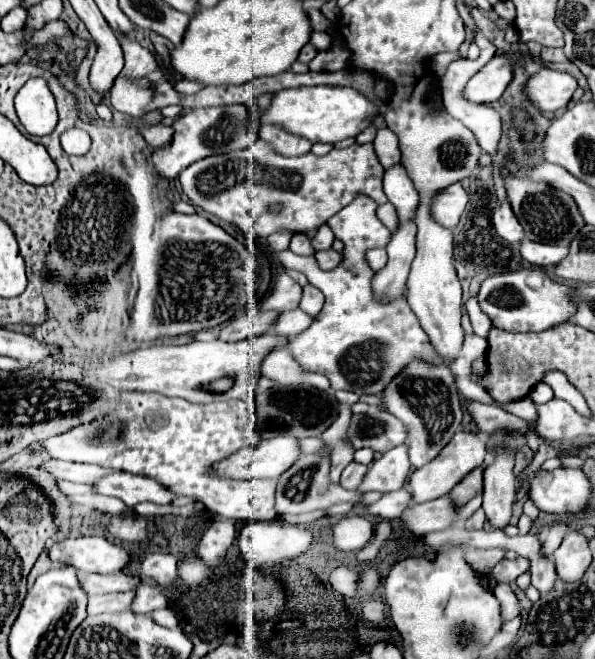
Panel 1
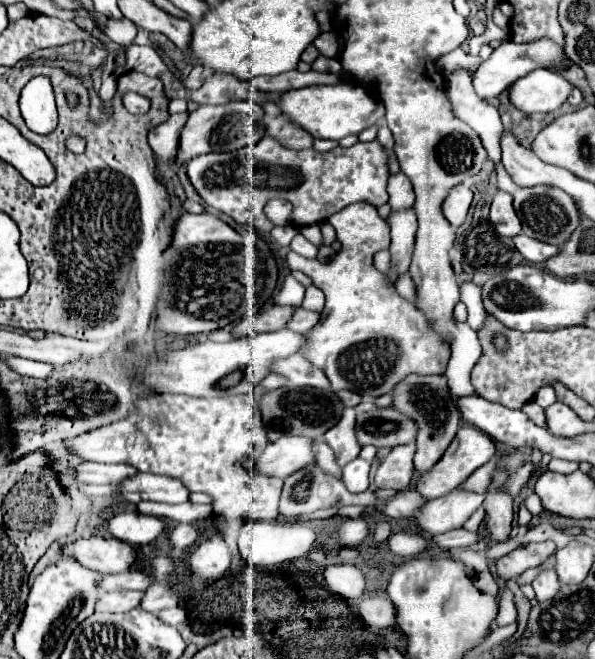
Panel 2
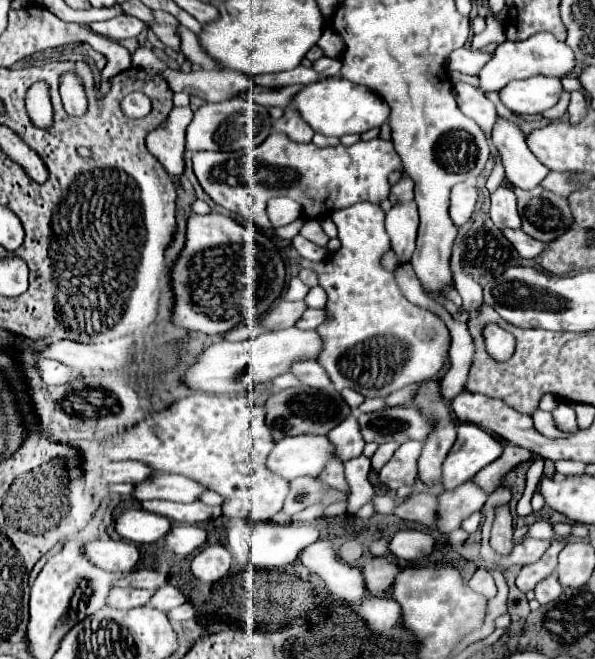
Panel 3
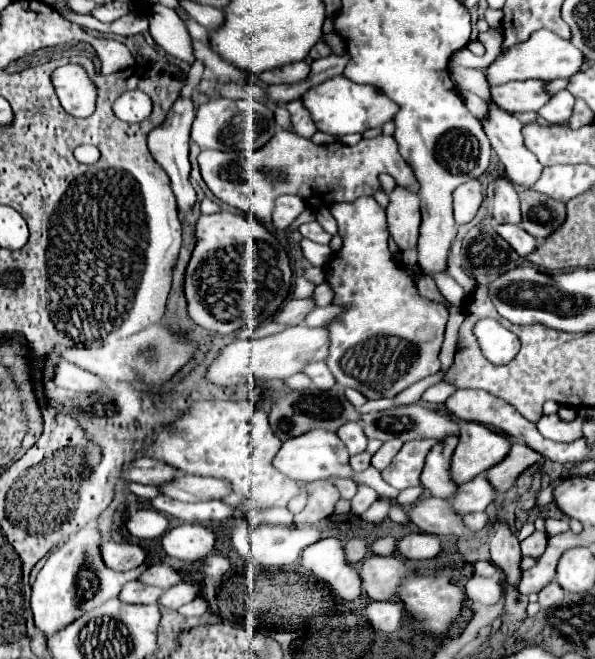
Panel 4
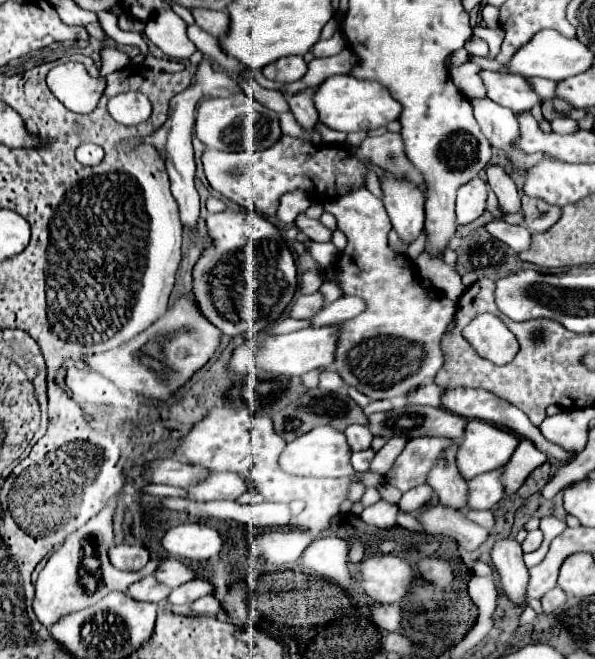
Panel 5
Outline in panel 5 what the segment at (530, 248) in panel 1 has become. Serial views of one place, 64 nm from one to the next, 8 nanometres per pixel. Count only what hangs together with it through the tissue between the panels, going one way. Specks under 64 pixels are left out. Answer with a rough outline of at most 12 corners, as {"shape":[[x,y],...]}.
{"shape":[[490,220],[484,228],[494,238],[522,252],[530,244],[524,226]]}

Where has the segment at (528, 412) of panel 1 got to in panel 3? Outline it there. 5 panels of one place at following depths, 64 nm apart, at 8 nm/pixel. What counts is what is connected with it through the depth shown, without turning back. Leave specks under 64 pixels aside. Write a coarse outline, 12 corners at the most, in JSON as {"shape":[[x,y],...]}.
{"shape":[[536,410],[532,420],[536,428],[550,438],[568,438],[568,432],[556,430],[550,412]]}

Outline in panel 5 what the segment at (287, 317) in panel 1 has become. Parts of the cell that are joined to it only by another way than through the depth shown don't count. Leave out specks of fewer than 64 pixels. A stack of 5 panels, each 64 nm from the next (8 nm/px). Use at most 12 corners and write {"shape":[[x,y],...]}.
{"shape":[[342,296],[324,306],[314,326],[350,320],[366,310],[358,296]]}

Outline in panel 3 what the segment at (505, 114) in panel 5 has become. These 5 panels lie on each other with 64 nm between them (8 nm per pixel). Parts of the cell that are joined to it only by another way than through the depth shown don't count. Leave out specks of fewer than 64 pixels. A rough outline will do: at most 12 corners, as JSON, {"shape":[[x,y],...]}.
{"shape":[[498,116],[490,140],[506,180],[536,188],[548,168],[528,150],[516,122]]}

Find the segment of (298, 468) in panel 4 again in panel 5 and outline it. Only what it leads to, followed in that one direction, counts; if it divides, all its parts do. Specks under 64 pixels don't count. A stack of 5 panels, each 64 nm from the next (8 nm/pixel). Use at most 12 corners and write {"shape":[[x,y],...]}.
{"shape":[[328,426],[296,438],[280,466],[296,476],[352,476],[344,432]]}

